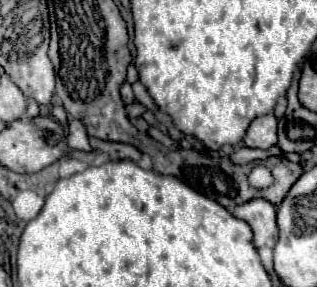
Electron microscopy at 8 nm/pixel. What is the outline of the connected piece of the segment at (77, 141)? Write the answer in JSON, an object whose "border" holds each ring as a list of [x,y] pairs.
{"border":[[[67,116],[67,128],[69,128],[67,144],[69,144],[71,148],[77,148],[77,150],[91,150],[89,142],[87,142],[87,132],[85,132],[83,124],[81,124],[77,118]]]}

